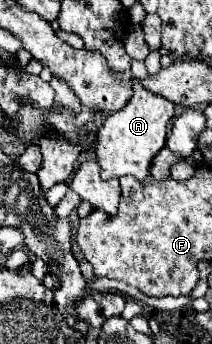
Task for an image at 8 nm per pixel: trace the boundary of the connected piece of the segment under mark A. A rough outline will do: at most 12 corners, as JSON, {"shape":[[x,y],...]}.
{"shape":[[133,80],[99,130],[103,180],[151,176],[173,104]]}

